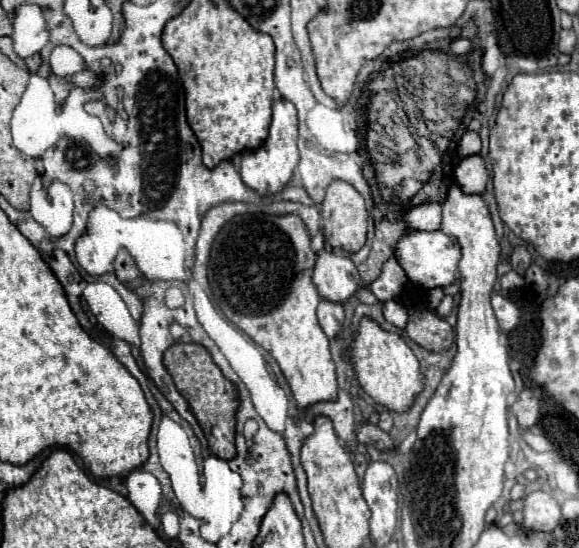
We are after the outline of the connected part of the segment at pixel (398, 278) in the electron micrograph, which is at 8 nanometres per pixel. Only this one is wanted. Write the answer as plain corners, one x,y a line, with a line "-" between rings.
391,254
387,258
385,266
381,268
379,278
375,278
375,282
371,282
367,288
377,296
379,302
387,302
387,300
397,298
405,280
407,280
407,276
403,274
403,268
399,266
399,260
395,258
395,254

